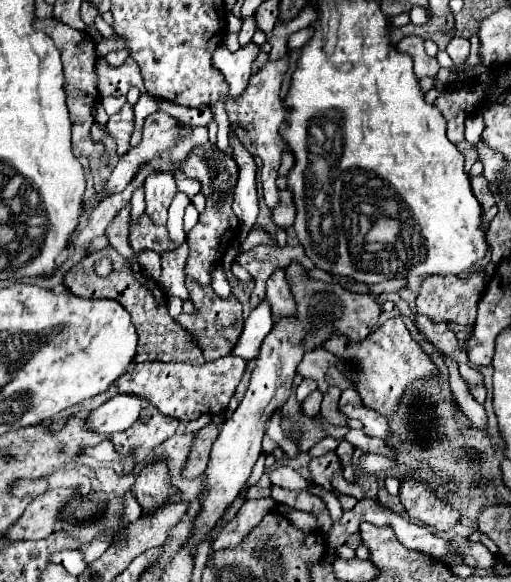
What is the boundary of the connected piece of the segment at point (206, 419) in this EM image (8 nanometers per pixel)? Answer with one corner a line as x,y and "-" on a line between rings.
206,413
206,414
202,414
196,420
188,422
186,424
185,433
196,433
196,432
198,432
200,429
205,427
207,424
211,423
211,417
212,417
212,414

